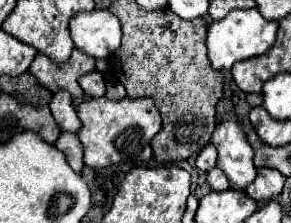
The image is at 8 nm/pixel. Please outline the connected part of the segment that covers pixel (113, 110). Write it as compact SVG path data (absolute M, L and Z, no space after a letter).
M89 98L77 106L81 120L79 140L85 148L85 164L105 168L117 162L147 162L151 158L151 138L161 130L161 114L153 98Z

